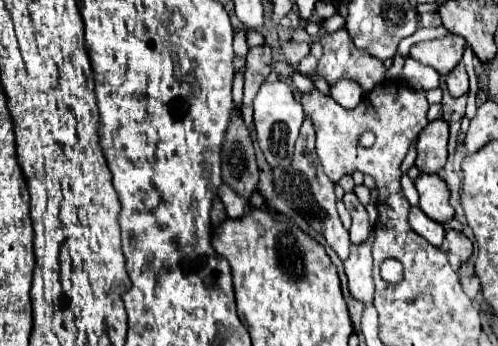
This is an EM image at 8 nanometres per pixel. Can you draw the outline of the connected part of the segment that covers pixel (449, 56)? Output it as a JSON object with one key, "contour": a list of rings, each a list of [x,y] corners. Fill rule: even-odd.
{"contour":[[[450,35],[444,39],[432,39],[432,41],[422,41],[410,47],[410,57],[434,67],[440,75],[446,75],[454,69],[456,63],[460,63],[462,53],[464,53],[466,41]]]}

